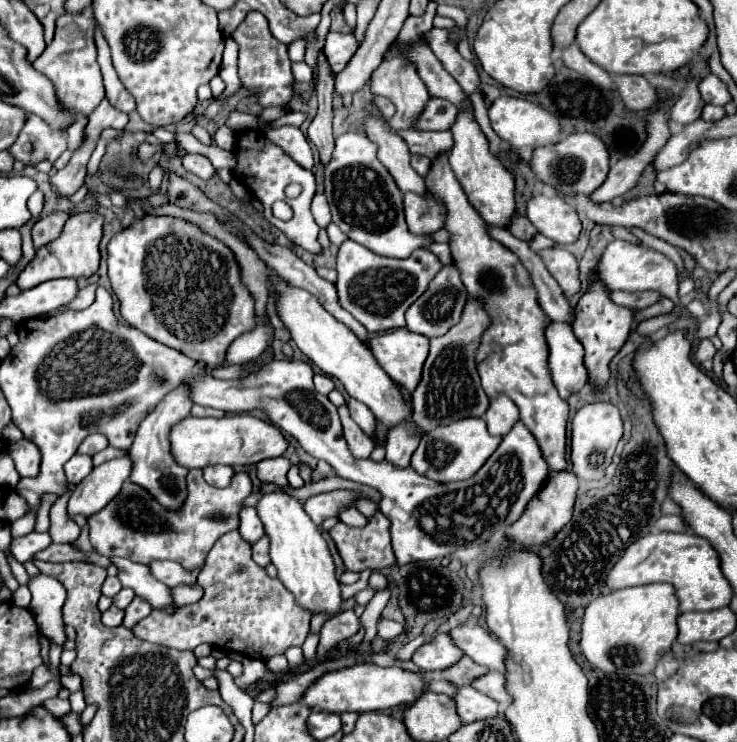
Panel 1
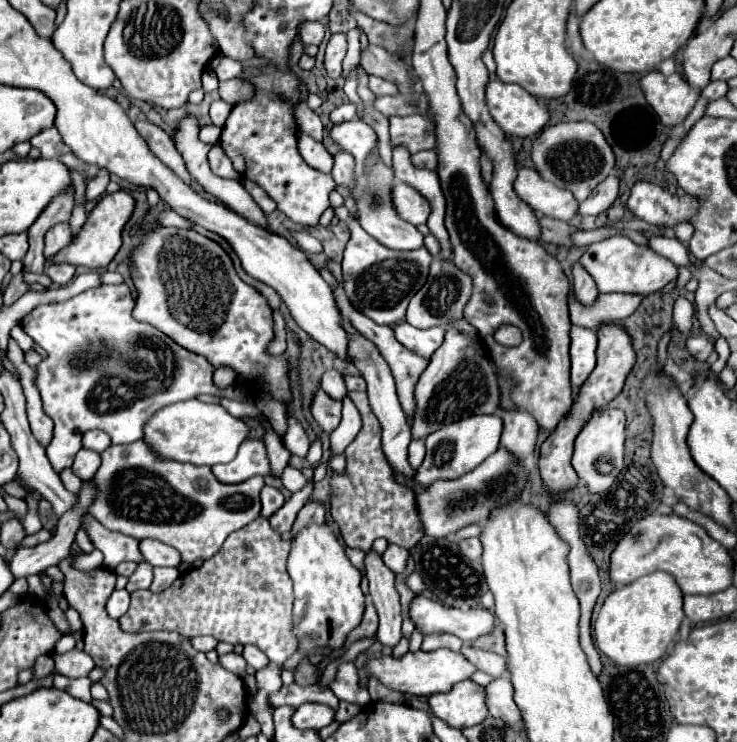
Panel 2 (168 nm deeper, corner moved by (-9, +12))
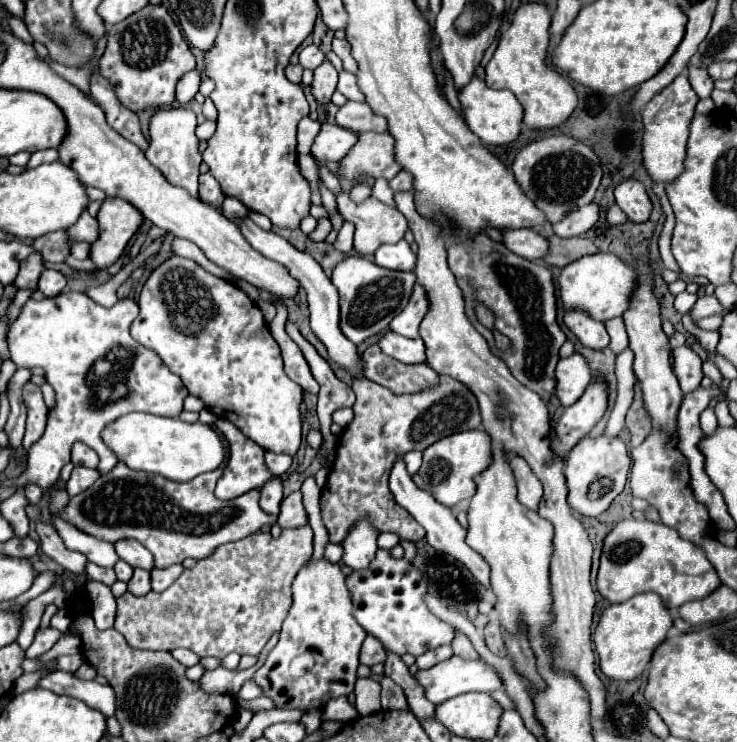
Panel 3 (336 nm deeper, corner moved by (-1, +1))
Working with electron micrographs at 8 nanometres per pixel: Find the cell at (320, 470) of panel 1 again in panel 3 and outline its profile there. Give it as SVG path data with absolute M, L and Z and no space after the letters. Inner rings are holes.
M295 491L295 493L291 493L289 497L283 499L277 523L283 529L307 525L307 513L305 513L305 507L303 507L303 501L301 501L301 491Z

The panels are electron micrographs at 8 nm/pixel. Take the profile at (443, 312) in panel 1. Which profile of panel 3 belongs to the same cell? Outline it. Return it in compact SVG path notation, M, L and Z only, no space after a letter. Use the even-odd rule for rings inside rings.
M415 285L407 307L391 321L391 331L403 337L419 337L419 323L427 313L427 297L421 285Z

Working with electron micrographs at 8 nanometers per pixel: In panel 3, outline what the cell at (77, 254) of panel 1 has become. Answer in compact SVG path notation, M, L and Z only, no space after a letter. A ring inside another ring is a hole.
M107 197L101 203L97 221L101 235L91 245L91 259L99 269L107 269L121 257L129 239L141 229L143 215L125 199Z

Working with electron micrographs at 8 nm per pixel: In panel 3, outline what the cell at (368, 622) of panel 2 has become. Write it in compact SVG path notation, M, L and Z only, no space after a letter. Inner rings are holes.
M367 635L367 639L363 641L359 659L361 659L361 665L367 665L367 667L373 667L377 663L385 663L385 649L375 637Z

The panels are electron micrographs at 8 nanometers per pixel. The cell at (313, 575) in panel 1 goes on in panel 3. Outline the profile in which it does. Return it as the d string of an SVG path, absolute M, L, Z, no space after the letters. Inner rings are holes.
M321 559L317 563L309 561L295 577L293 581L293 605L283 621L279 643L269 651L265 663L255 671L253 681L261 687L263 695L269 697L277 709L323 709L327 701L349 695L357 681L357 667L359 667L359 649L365 641L365 629L355 621L351 615L351 595L345 585L345 575L341 573L339 565L329 563L327 559ZM307 655L313 663L311 667L293 667L293 661Z

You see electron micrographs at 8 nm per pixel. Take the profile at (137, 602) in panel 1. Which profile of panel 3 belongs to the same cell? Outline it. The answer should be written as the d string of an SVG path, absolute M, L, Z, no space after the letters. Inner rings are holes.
M173 565L169 569L153 569L151 571L153 591L165 591L173 581L177 581L181 573L183 573L183 565Z

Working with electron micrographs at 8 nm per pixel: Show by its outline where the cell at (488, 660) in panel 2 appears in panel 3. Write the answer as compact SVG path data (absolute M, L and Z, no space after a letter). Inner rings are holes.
M455 629L455 639L453 639L453 643L451 643L451 649L453 649L455 655L459 655L459 657L463 657L463 659L477 659L477 651L473 649L469 637L467 637L465 633L457 631L457 629Z

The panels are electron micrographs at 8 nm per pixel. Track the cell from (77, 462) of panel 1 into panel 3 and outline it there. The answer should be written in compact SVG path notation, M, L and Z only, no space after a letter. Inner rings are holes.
M75 467L71 473L71 479L67 481L67 493L69 497L79 495L81 491L89 489L95 481L97 481L99 473L95 469L87 469L87 467Z

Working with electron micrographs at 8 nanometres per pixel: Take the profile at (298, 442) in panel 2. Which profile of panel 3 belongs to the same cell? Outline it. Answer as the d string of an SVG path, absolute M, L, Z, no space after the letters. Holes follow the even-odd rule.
M173 255L159 265L143 285L139 295L139 317L131 325L131 335L143 347L155 351L159 359L181 377L189 393L199 397L211 413L219 415L219 419L229 419L265 451L291 457L297 453L301 443L299 405L303 401L303 389L285 375L279 345L271 337L261 309L231 281L207 273L191 259Z

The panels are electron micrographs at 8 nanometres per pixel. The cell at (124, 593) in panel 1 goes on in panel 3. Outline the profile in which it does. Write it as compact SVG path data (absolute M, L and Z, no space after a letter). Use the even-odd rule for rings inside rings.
M135 569L133 577L129 579L129 591L133 595L147 595L151 591L151 573L145 569Z

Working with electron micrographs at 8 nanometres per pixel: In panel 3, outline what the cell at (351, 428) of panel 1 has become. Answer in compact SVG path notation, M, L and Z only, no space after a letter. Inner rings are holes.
M441 375L437 387L415 395L395 395L369 379L353 379L353 391L357 395L353 405L355 417L339 435L335 461L325 491L321 491L321 519L329 533L329 541L341 543L349 527L353 527L361 515L369 515L371 523L381 533L393 531L401 539L421 541L425 537L423 527L395 503L389 491L389 471L397 457L403 457L413 449L423 451L447 435L479 429L479 403L463 383L447 375Z

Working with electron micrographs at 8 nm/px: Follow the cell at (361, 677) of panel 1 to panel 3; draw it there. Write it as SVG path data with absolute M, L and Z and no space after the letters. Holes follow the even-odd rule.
M457 655L437 663L435 667L427 669L427 671L419 671L417 675L417 681L425 687L425 695L431 703L439 705L439 703L445 703L447 699L453 699L461 693L471 693L471 691L495 691L495 689L501 689L503 687L503 681L501 677L497 675L495 667L487 665L483 659L461 659Z

